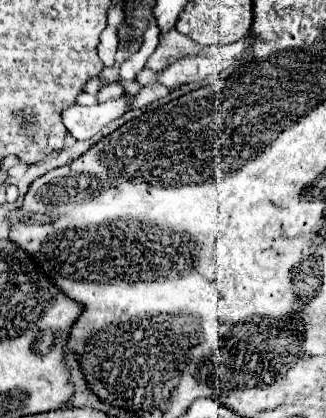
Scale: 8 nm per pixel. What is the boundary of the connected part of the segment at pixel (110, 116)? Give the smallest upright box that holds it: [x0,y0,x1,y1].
[62,94,132,140]

